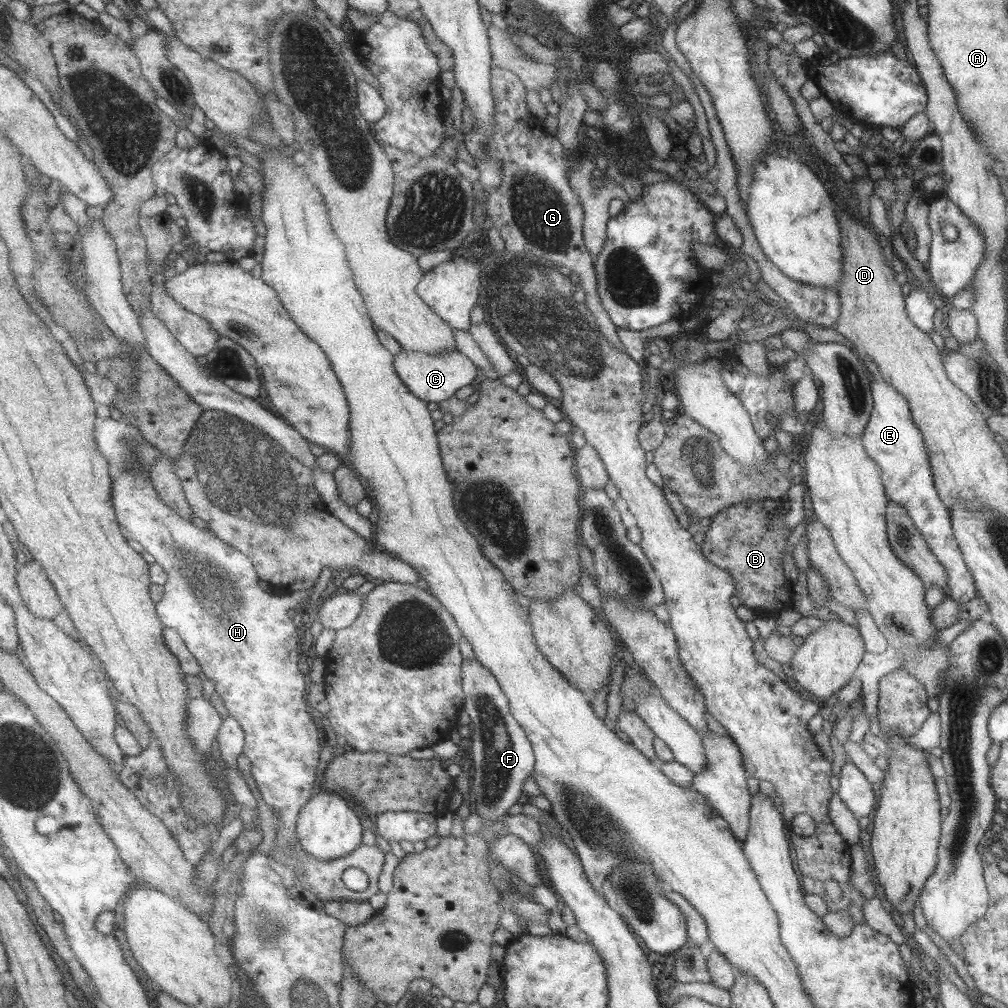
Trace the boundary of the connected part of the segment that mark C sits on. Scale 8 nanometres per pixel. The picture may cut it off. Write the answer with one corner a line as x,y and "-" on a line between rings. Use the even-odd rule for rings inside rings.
457,350
440,354
403,351
395,356
394,365
401,380
410,388
411,392
427,402
438,403
453,399
457,390
461,390
463,386
474,384
479,375
484,375
475,362

